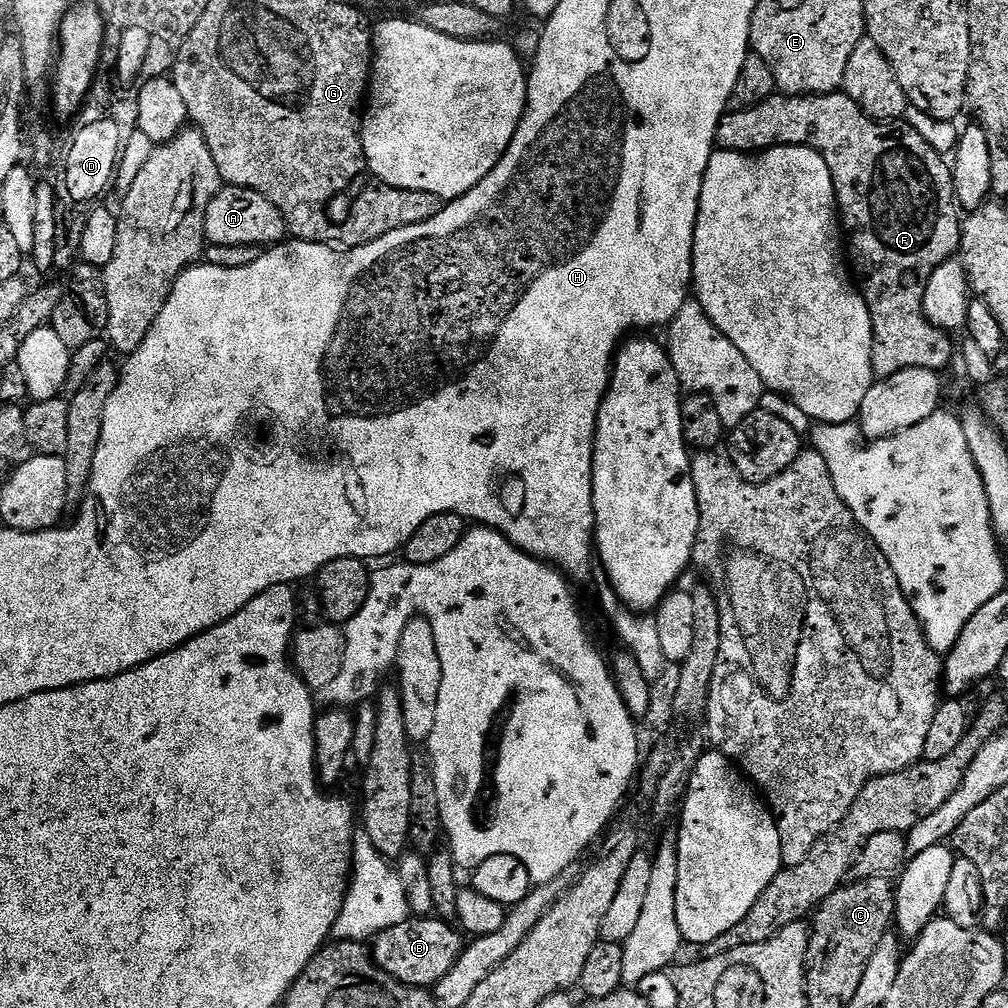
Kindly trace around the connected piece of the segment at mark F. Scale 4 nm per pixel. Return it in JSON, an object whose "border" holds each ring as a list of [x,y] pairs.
{"border":[[[841,90],[839,92],[827,92],[826,94],[822,94],[821,96],[785,96],[783,94],[777,94],[775,96],[771,96],[770,99],[762,101],[760,104],[755,104],[754,106],[750,106],[749,108],[736,108],[735,110],[725,111],[724,117],[720,120],[720,125],[718,126],[718,130],[716,131],[716,142],[717,145],[723,151],[726,152],[746,152],[749,154],[755,153],[757,150],[767,150],[769,148],[774,148],[777,146],[783,146],[786,148],[812,148],[822,159],[826,162],[828,169],[832,174],[832,181],[836,186],[836,203],[838,205],[838,215],[842,221],[843,231],[846,233],[846,248],[850,253],[850,264],[854,269],[855,275],[859,277],[861,276],[864,279],[864,284],[862,283],[862,295],[864,300],[868,303],[868,309],[870,310],[870,318],[872,319],[872,370],[873,373],[877,377],[883,378],[885,376],[893,376],[894,374],[898,374],[902,370],[910,370],[911,368],[925,368],[926,370],[930,370],[931,372],[940,372],[944,370],[944,367],[947,366],[948,363],[952,360],[952,340],[953,337],[949,335],[949,333],[945,332],[944,329],[938,327],[936,324],[932,324],[928,320],[928,316],[924,312],[924,287],[926,286],[926,282],[930,278],[930,274],[934,274],[934,270],[938,270],[938,266],[942,266],[942,262],[946,262],[947,260],[953,259],[959,253],[960,250],[960,229],[962,227],[962,212],[956,203],[956,191],[954,190],[954,182],[952,181],[952,169],[950,167],[949,161],[945,159],[941,153],[936,152],[934,146],[930,144],[923,137],[917,129],[914,129],[907,122],[885,122],[882,120],[874,120],[871,116],[867,116],[866,113],[860,109],[858,106],[858,102],[854,102],[854,98],[850,98],[846,95],[846,93]]]}

